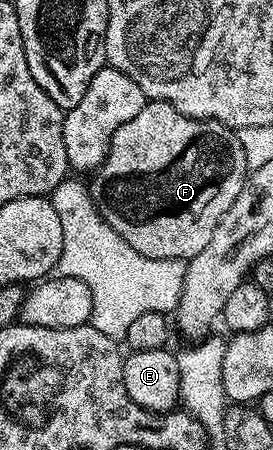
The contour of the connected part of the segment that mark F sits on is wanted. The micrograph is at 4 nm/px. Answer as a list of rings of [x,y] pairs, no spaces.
[[[148,99],[147,105],[134,117],[125,122],[125,126],[120,126],[117,134],[113,134],[113,142],[109,142],[109,154],[105,158],[102,166],[95,169],[89,180],[91,189],[91,198],[95,202],[96,208],[117,234],[137,250],[137,254],[145,254],[145,258],[157,258],[158,260],[191,260],[197,254],[201,254],[201,249],[209,243],[209,238],[213,238],[213,230],[217,230],[217,222],[237,202],[237,194],[241,194],[241,186],[246,182],[249,175],[249,169],[245,162],[245,150],[241,150],[239,133],[236,129],[227,128],[221,122],[216,120],[198,120],[189,118],[181,114],[169,103],[168,100]]]

